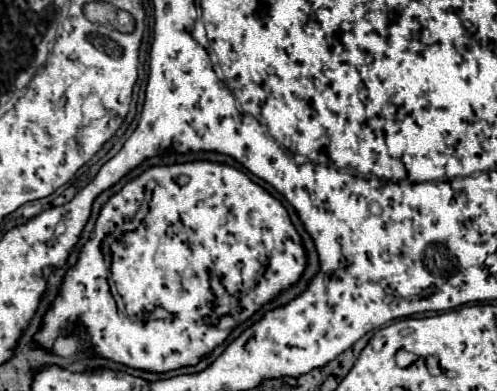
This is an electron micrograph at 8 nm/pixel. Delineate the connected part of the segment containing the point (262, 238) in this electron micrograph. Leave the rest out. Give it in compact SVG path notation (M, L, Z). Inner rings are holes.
M211 161L151 167L129 181L103 205L95 225L95 237L85 243L77 265L69 269L61 285L61 295L45 313L43 327L35 339L39 345L47 347L47 343L55 341L61 325L81 317L81 325L93 335L91 343L95 345L95 351L111 361L155 373L195 365L229 335L227 331L215 329L213 321L209 321L215 309L215 295L209 285L211 273L217 273L229 291L241 293L241 321L249 319L261 305L301 277L305 269L305 251L297 231L289 225L291 221L285 207L235 167ZM139 209L147 209L141 225L115 239L107 255L103 251L103 241L107 241L121 225L133 221ZM157 307L169 315L153 315Z

